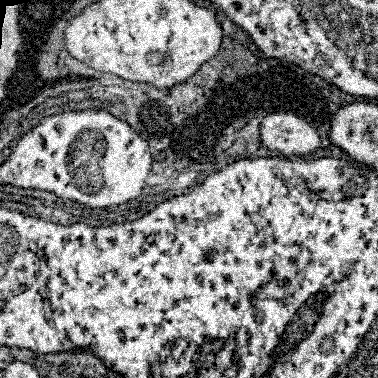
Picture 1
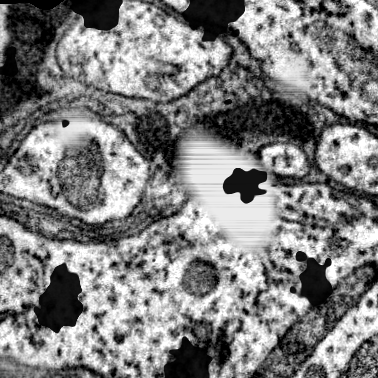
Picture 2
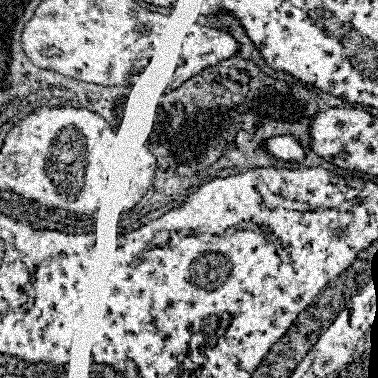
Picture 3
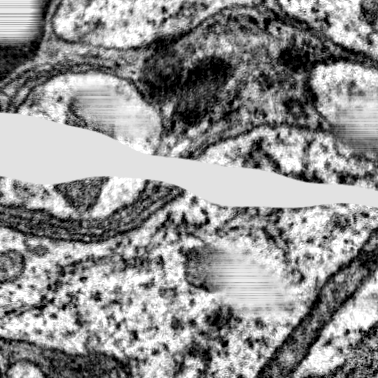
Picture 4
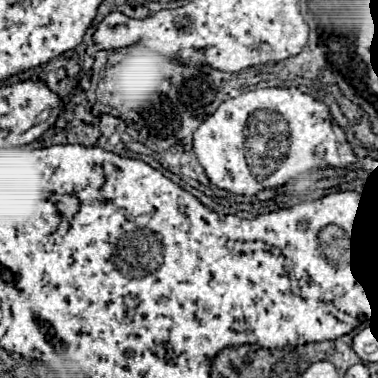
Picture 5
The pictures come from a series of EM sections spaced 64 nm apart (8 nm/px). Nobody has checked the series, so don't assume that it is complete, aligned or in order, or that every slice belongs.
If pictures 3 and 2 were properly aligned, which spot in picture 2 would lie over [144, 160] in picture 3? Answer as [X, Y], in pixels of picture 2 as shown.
[141, 163]

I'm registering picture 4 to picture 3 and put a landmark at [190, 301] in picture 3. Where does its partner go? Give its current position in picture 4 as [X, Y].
[189, 297]

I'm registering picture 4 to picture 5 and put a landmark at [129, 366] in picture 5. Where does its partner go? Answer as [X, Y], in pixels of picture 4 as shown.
[216, 374]

